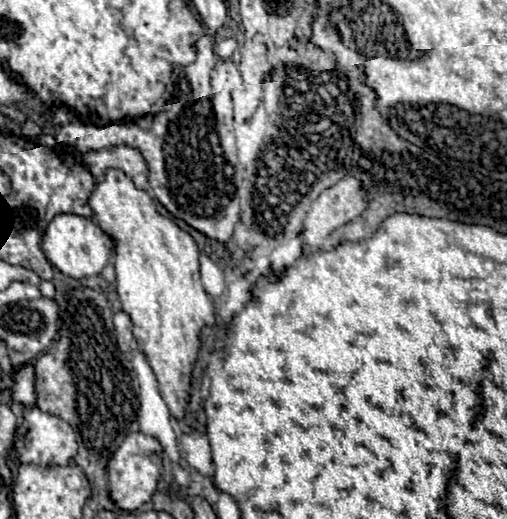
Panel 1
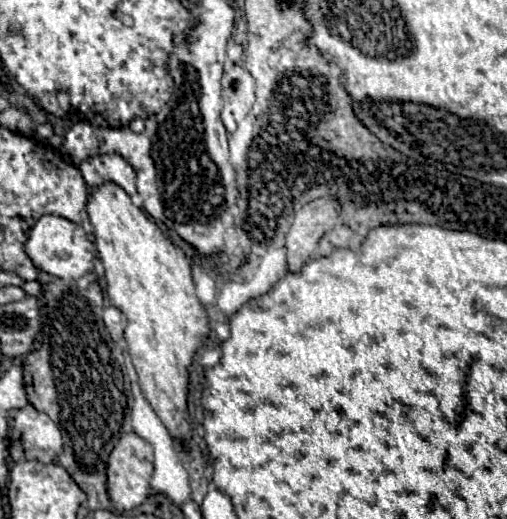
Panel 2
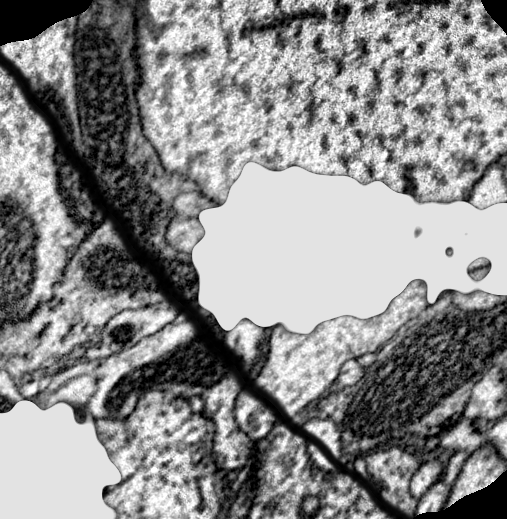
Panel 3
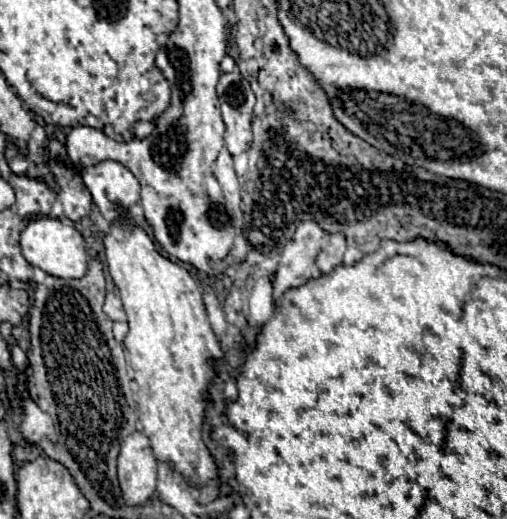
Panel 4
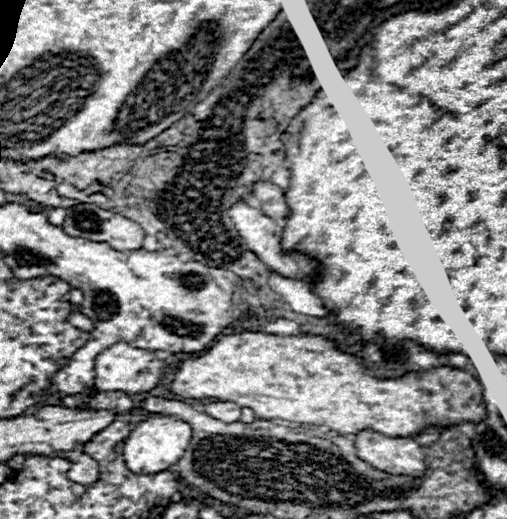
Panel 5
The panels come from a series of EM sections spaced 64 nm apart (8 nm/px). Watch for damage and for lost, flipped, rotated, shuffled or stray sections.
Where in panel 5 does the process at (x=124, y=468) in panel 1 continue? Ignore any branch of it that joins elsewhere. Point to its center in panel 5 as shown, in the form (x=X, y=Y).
(x=404, y=456)

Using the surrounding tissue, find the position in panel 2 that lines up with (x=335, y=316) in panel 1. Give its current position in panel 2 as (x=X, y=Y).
(x=325, y=318)

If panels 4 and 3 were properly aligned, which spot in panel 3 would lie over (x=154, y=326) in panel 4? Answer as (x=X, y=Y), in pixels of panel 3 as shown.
(x=344, y=333)

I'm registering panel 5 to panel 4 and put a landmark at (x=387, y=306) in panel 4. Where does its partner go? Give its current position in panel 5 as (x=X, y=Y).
(x=338, y=161)

